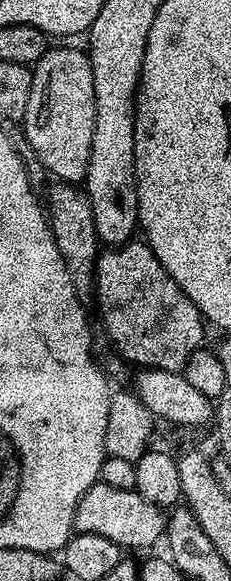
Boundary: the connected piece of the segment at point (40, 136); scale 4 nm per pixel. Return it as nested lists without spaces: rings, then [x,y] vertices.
[[[53,45],[50,46],[45,56],[32,68],[32,73],[31,97],[27,100],[27,113],[23,120],[23,126],[25,126],[25,135],[23,135],[24,142],[31,145],[31,149],[37,154],[37,159],[45,166],[46,172],[48,172],[52,178],[54,175],[54,180],[67,184],[80,184],[87,173],[87,165],[91,161],[91,137],[95,137],[95,77],[91,73],[89,56],[82,48],[80,51],[77,47],[57,47],[57,45]]]

